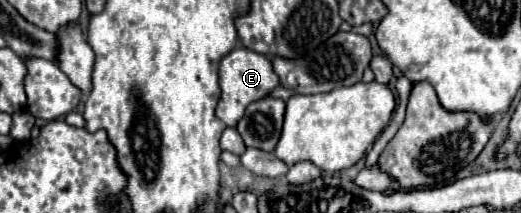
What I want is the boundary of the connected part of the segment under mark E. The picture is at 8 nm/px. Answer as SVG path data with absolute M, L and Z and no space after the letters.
M237 47L223 57L221 67L219 67L219 79L221 79L223 95L221 95L221 101L217 105L217 117L227 127L235 127L239 123L239 119L243 117L245 107L249 103L267 97L269 91L279 85L279 79L275 79L275 71L271 67L271 59L267 55L251 51L247 47Z

